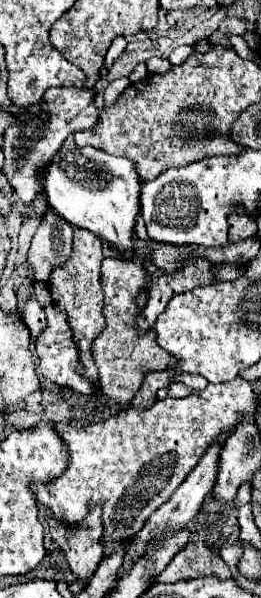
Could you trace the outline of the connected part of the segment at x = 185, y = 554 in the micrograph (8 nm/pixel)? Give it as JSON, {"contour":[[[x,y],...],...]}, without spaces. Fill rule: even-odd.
{"contour":[[[188,542],[182,552],[178,552],[172,562],[166,566],[166,570],[158,576],[158,582],[180,582],[180,580],[192,580],[200,576],[218,576],[220,580],[232,578],[230,568],[226,568],[226,562],[210,550],[206,542]]]}

